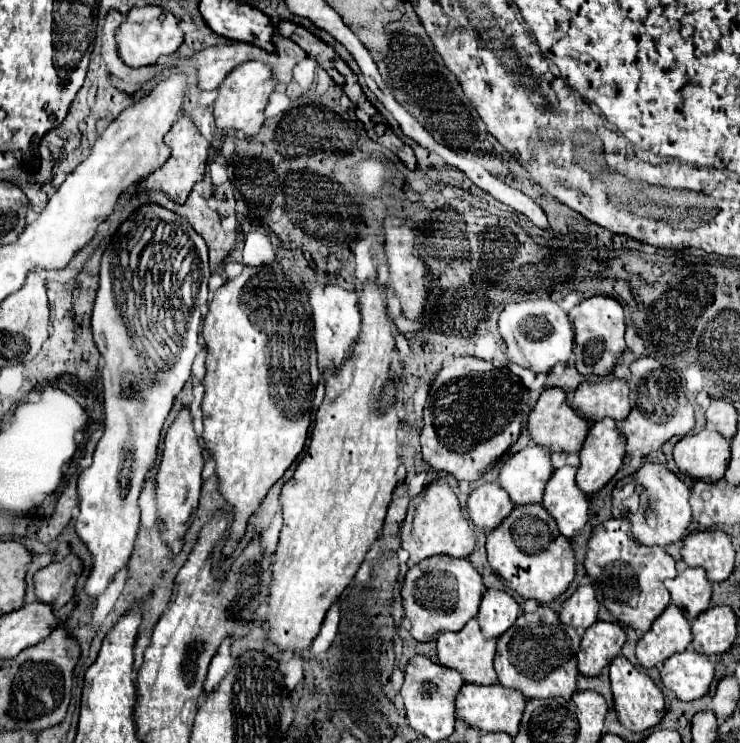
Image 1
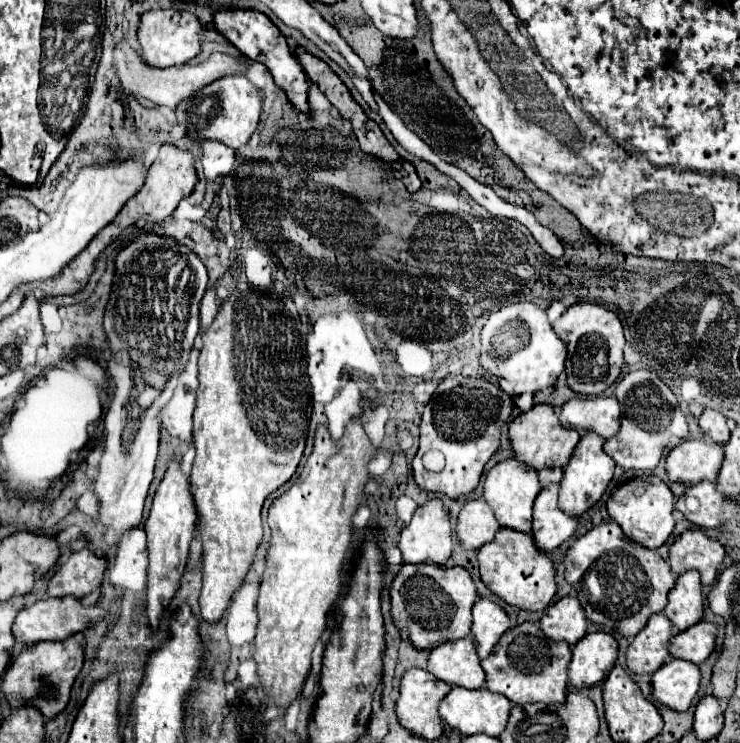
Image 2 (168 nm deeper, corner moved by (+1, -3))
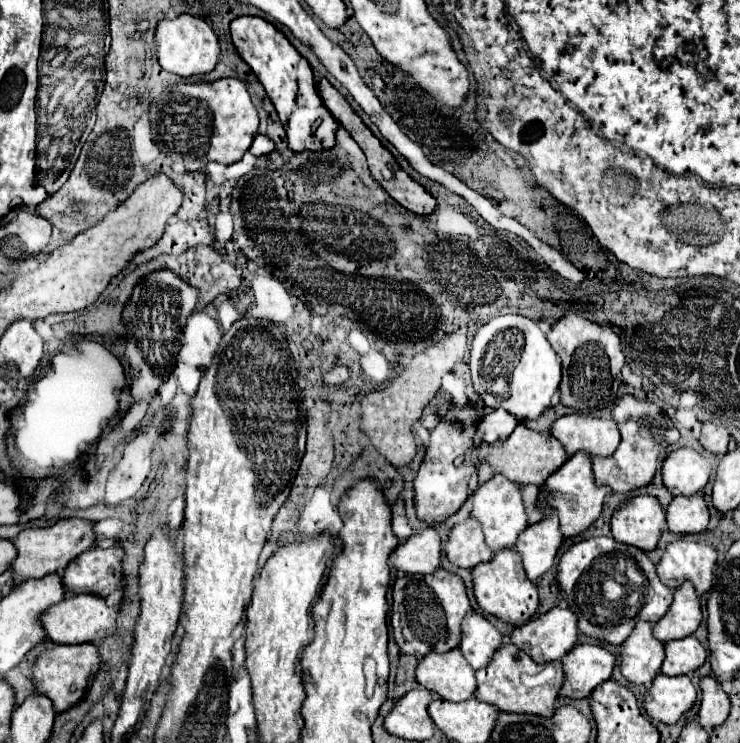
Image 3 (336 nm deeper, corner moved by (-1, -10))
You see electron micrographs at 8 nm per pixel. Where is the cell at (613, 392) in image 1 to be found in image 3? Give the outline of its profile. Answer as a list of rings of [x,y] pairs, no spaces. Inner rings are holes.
[[[569,414],[561,416],[551,426],[551,436],[555,436],[567,456],[585,452],[593,456],[611,456],[619,446],[619,428],[613,420],[591,418]]]

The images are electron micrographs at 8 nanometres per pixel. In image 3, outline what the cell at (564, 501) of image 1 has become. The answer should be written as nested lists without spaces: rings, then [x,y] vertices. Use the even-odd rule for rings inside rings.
[[[545,516],[541,522],[527,526],[519,534],[519,540],[515,542],[513,550],[521,556],[521,564],[529,580],[535,582],[553,566],[561,542],[563,536],[559,530],[557,516]]]

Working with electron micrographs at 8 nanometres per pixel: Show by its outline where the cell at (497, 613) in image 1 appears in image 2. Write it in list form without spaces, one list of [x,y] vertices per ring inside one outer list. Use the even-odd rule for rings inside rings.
[[[479,599],[473,605],[473,637],[477,641],[477,653],[485,659],[497,645],[501,635],[509,629],[509,617],[505,609],[489,599]]]

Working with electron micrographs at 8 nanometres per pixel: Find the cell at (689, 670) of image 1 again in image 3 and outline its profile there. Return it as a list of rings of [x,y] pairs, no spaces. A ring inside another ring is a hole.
[[[659,674],[653,686],[645,694],[645,710],[651,720],[663,724],[675,724],[685,710],[693,706],[697,690],[689,676],[665,676]]]

